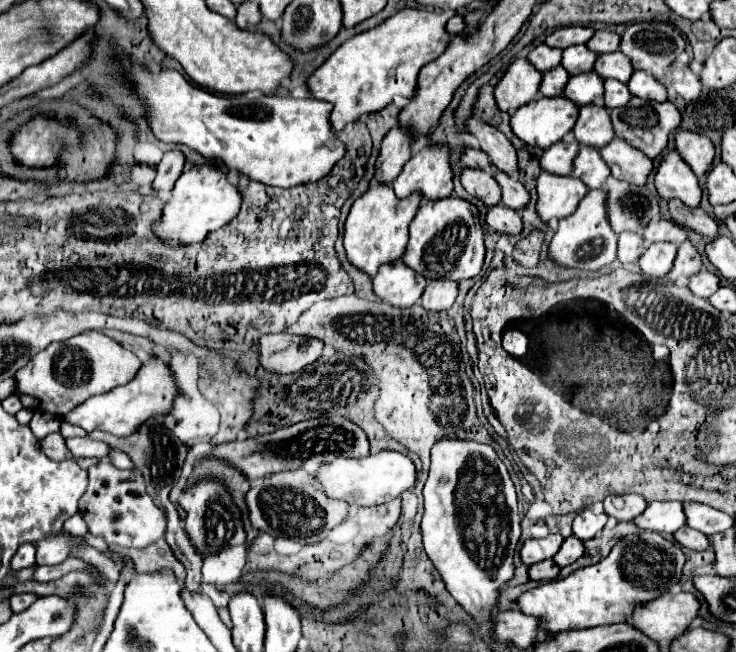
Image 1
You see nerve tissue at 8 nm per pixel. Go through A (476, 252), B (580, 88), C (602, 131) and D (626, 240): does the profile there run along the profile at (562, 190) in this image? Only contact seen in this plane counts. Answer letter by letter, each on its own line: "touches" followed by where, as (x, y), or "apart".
A: apart
B: apart
C: apart
D: apart

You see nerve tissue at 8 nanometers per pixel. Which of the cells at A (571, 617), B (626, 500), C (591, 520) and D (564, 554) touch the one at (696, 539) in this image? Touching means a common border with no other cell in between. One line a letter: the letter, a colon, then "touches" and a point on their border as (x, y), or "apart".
A: touches (675, 541)
B: apart
C: apart
D: apart

